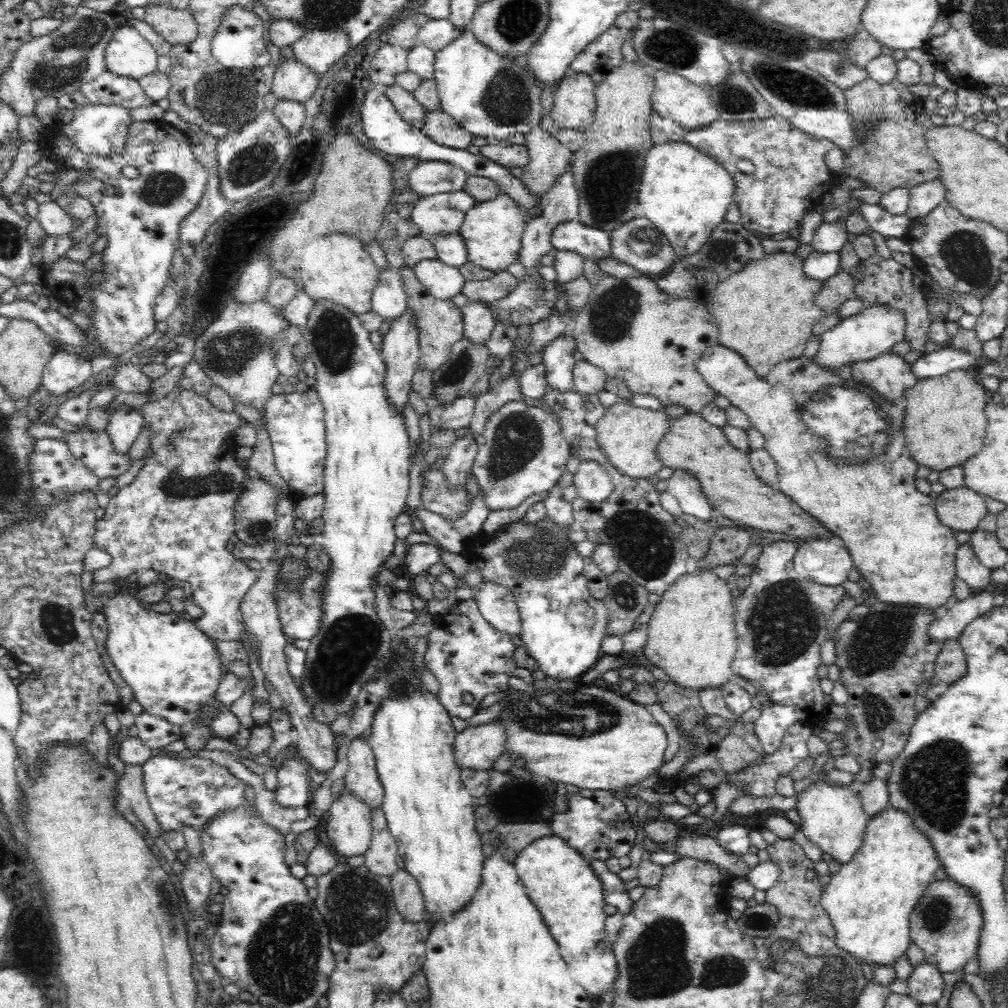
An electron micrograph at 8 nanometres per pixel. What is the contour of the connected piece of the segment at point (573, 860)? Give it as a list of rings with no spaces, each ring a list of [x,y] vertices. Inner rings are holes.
[[[552,834],[525,846],[513,865],[528,888],[528,896],[540,910],[544,924],[558,943],[576,984],[596,998],[613,992],[617,960],[613,943],[604,930],[607,917],[602,909],[606,905],[604,888],[589,859],[574,850],[563,838]]]

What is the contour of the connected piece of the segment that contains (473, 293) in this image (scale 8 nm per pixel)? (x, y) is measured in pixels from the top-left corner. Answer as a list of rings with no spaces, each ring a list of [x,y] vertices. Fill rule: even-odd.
[[[502,270],[495,274],[490,280],[472,281],[466,280],[462,287],[462,294],[468,300],[483,300],[492,302],[496,299],[504,298],[520,282],[507,270]]]

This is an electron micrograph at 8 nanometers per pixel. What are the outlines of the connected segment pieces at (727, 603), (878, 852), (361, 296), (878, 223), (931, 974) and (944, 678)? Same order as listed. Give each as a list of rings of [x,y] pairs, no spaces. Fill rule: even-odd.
[[[711,569],[700,570],[678,576],[662,594],[663,598],[655,607],[648,621],[647,640],[642,656],[654,667],[658,667],[676,680],[683,689],[700,692],[724,686],[733,676],[731,665],[737,650],[737,633],[734,614],[735,602],[728,588],[727,580],[721,579]]]
[[[888,805],[883,810],[880,810],[876,816],[872,816],[868,820],[868,826],[866,826],[864,840],[862,846],[854,853],[852,860],[846,864],[842,864],[840,869],[831,875],[830,882],[823,888],[823,893],[820,898],[821,907],[825,910],[827,915],[831,918],[833,928],[836,929],[836,935],[834,940],[836,944],[843,949],[846,953],[853,954],[856,958],[862,958],[866,964],[892,964],[896,958],[900,958],[906,948],[908,948],[908,942],[910,942],[910,929],[909,920],[910,914],[914,906],[920,898],[922,893],[929,886],[930,882],[934,880],[933,874],[941,867],[940,859],[937,857],[936,851],[933,849],[931,842],[920,830],[913,826],[912,817],[906,814],[903,810],[898,810],[891,805]]]
[[[330,233],[316,238],[302,248],[301,280],[304,292],[313,300],[326,300],[360,315],[372,309],[371,296],[379,281],[379,269],[360,237]]]
[[[862,204],[857,211],[866,219],[869,227],[872,231],[878,231],[884,237],[890,238],[903,238],[908,232],[909,226],[911,225],[911,218],[904,214],[890,214],[886,213],[880,204]]]
[[[927,960],[914,964],[913,971],[906,978],[908,995],[920,1005],[934,1004],[942,998],[944,981],[942,973]]]
[[[957,639],[940,644],[940,653],[936,656],[934,666],[934,681],[943,686],[950,686],[963,678],[964,674],[967,674],[967,662],[962,646]]]

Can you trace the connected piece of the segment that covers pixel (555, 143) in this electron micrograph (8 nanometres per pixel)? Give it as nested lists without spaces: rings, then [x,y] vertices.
[[[542,127],[526,135],[525,146],[528,147],[531,160],[528,166],[522,167],[524,174],[520,180],[538,198],[565,172],[572,153]]]

